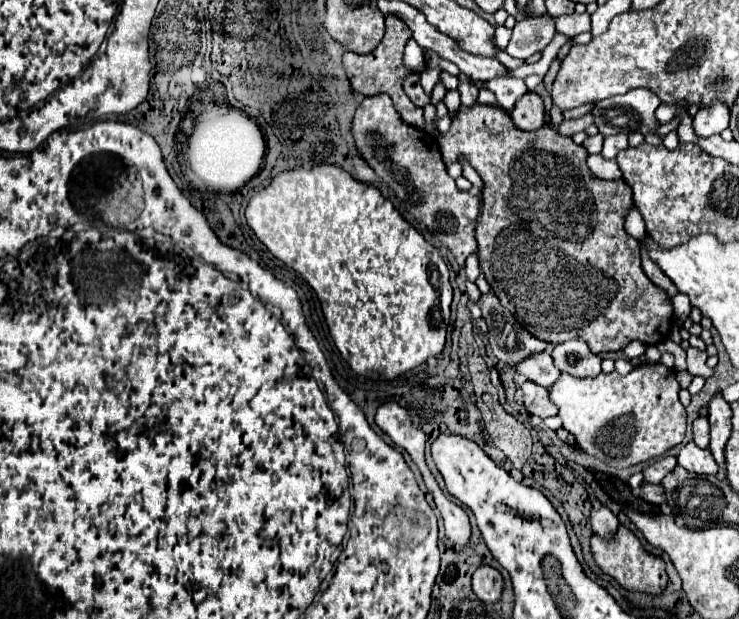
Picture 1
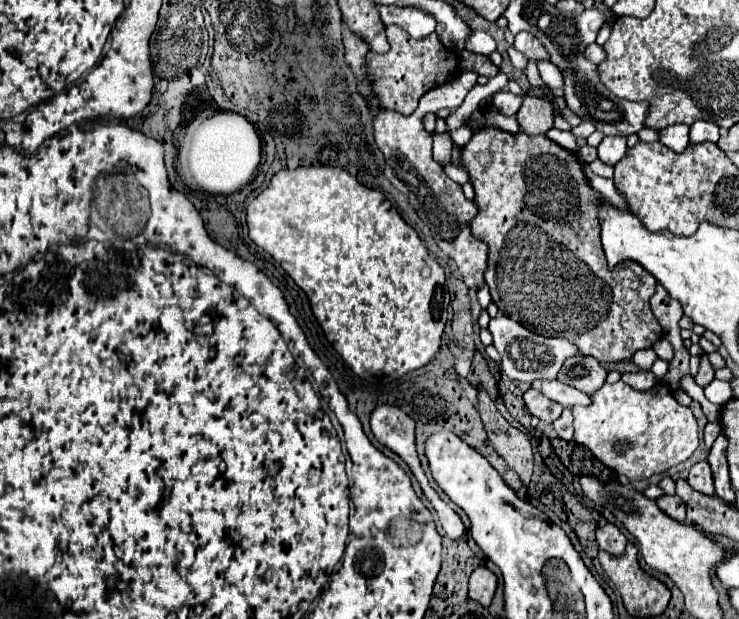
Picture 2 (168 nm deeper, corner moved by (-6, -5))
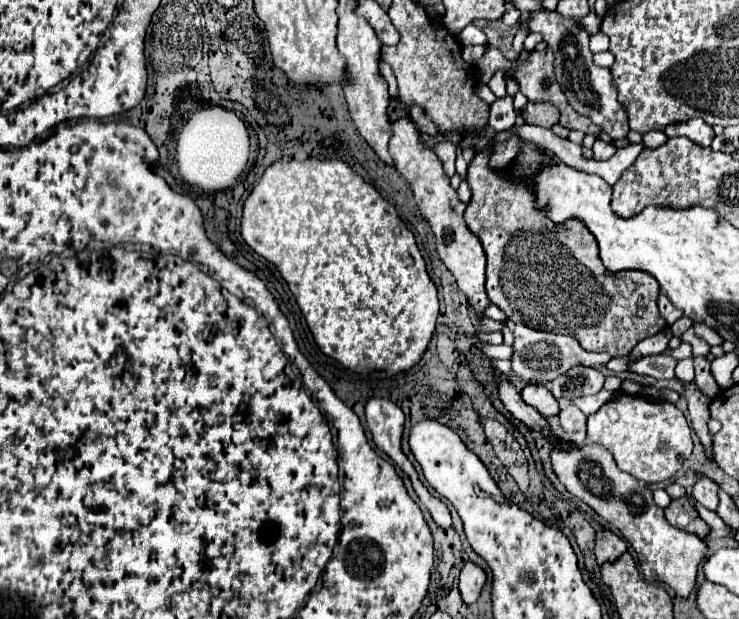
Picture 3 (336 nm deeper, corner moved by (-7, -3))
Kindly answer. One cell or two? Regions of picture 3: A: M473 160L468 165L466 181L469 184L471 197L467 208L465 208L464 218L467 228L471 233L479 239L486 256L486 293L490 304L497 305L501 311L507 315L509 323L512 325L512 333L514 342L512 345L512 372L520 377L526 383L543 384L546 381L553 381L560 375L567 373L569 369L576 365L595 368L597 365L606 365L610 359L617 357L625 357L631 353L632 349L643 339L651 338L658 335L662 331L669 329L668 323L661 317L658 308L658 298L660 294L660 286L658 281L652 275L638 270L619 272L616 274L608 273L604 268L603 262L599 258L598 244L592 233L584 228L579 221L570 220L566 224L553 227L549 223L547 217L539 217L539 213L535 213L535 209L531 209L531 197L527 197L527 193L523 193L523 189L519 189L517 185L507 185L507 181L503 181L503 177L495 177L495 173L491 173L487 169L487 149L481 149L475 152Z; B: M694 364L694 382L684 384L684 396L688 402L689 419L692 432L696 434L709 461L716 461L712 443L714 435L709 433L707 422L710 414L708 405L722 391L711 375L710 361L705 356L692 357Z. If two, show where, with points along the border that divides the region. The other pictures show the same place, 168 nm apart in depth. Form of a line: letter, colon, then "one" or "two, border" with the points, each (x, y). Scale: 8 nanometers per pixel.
A: two, border (512, 325), (521, 323), (538, 330), (569, 334), (586, 350), (604, 351), (612, 357)
B: two, border (694, 382), (702, 392), (711, 399)

